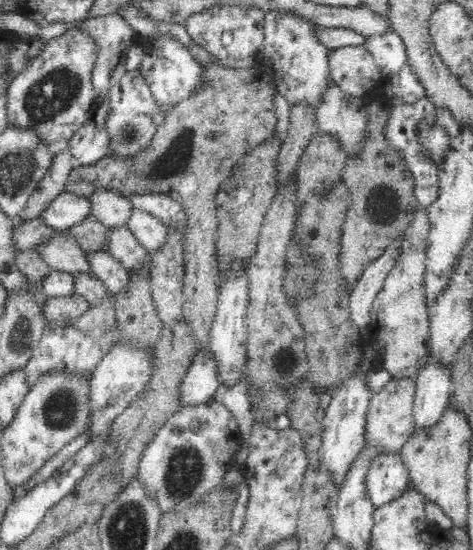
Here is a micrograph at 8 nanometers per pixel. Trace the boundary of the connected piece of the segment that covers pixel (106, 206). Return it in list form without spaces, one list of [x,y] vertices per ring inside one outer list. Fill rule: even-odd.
[[[96,189],[90,196],[91,215],[97,218],[108,230],[127,226],[134,206],[129,200],[110,189]]]

